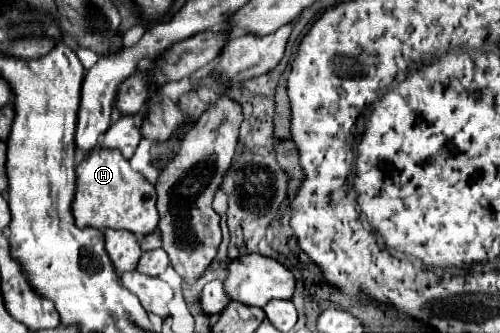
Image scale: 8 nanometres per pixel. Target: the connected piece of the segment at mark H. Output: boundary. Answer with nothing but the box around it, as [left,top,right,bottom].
[72,149,158,233]

